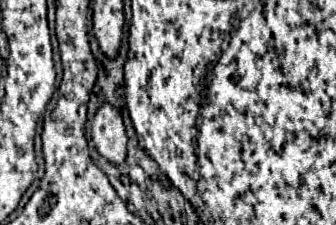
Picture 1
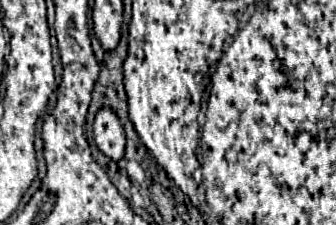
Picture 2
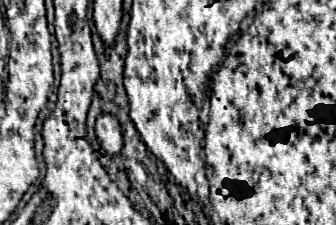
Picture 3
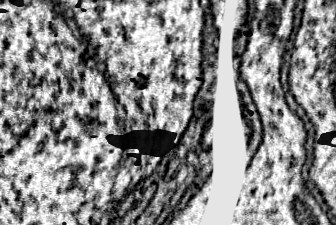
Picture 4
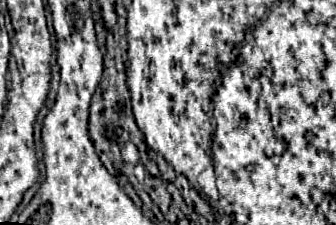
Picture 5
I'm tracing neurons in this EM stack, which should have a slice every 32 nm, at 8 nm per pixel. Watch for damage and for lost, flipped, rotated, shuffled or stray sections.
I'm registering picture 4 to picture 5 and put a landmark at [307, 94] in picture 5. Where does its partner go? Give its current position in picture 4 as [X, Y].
[25, 94]

